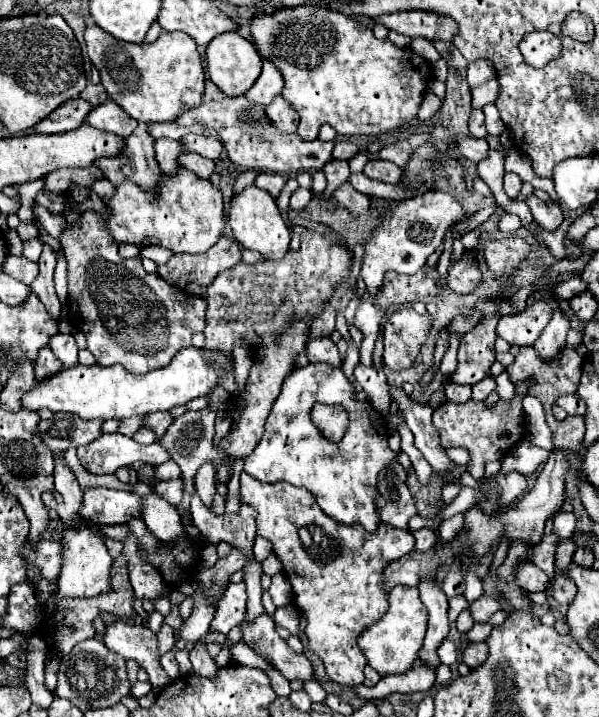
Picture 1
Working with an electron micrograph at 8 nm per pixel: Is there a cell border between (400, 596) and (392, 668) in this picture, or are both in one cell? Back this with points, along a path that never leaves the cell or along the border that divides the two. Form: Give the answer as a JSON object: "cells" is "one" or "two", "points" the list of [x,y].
{"cells":"one","points":[[393,630]]}

